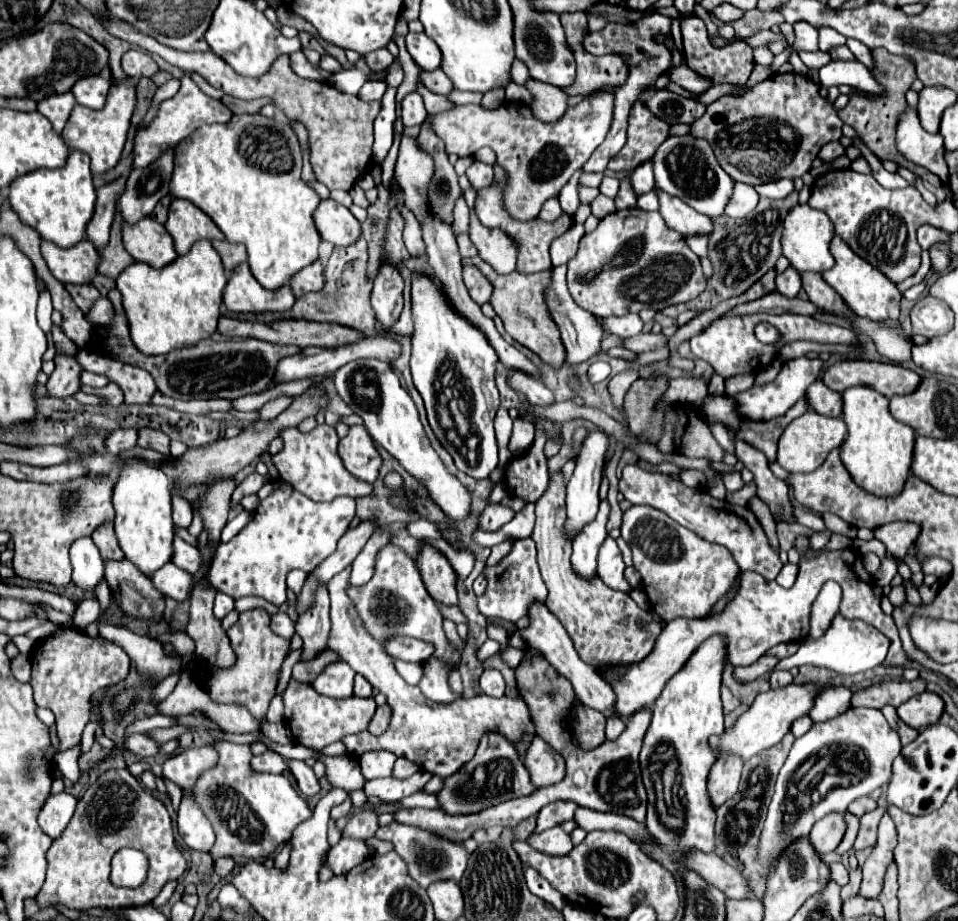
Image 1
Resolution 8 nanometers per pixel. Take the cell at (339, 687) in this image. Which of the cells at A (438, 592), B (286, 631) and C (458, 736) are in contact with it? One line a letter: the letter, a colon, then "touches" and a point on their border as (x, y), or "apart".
A: apart
B: apart
C: touches (349, 666)

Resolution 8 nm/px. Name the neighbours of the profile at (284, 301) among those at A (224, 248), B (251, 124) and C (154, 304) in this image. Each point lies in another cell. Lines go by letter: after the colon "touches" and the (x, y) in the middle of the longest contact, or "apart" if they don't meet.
A: touches (236, 266)
B: touches (260, 283)
C: touches (222, 294)

